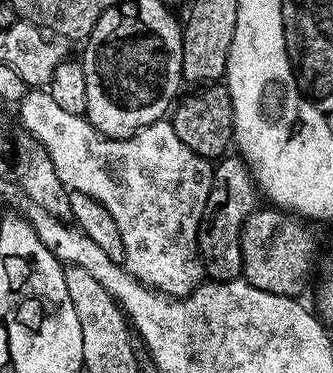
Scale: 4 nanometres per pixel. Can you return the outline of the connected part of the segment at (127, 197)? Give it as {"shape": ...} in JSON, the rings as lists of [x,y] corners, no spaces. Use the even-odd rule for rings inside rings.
{"shape":[[[46,89],[27,90],[21,103],[17,104],[16,111],[22,118],[23,129],[26,130],[23,132],[46,150],[52,165],[56,169],[56,177],[60,177],[60,181],[66,186],[66,190],[88,193],[88,197],[96,197],[96,201],[100,201],[100,205],[104,205],[104,209],[108,209],[108,213],[112,213],[112,217],[116,220],[116,225],[120,229],[120,237],[124,237],[124,266],[127,271],[132,273],[132,277],[136,277],[145,287],[151,287],[154,291],[161,291],[164,295],[175,297],[190,295],[197,287],[202,286],[204,272],[202,270],[202,259],[198,256],[198,230],[200,229],[204,209],[208,205],[208,193],[212,189],[212,181],[214,180],[214,167],[211,160],[192,153],[192,149],[188,149],[188,145],[184,145],[184,141],[180,141],[180,137],[176,137],[173,122],[160,118],[152,125],[140,128],[135,135],[129,135],[127,139],[110,139],[98,132],[85,117],[76,113],[67,113],[65,109],[60,109],[60,105],[56,105],[56,101],[52,101],[50,92]]]}

